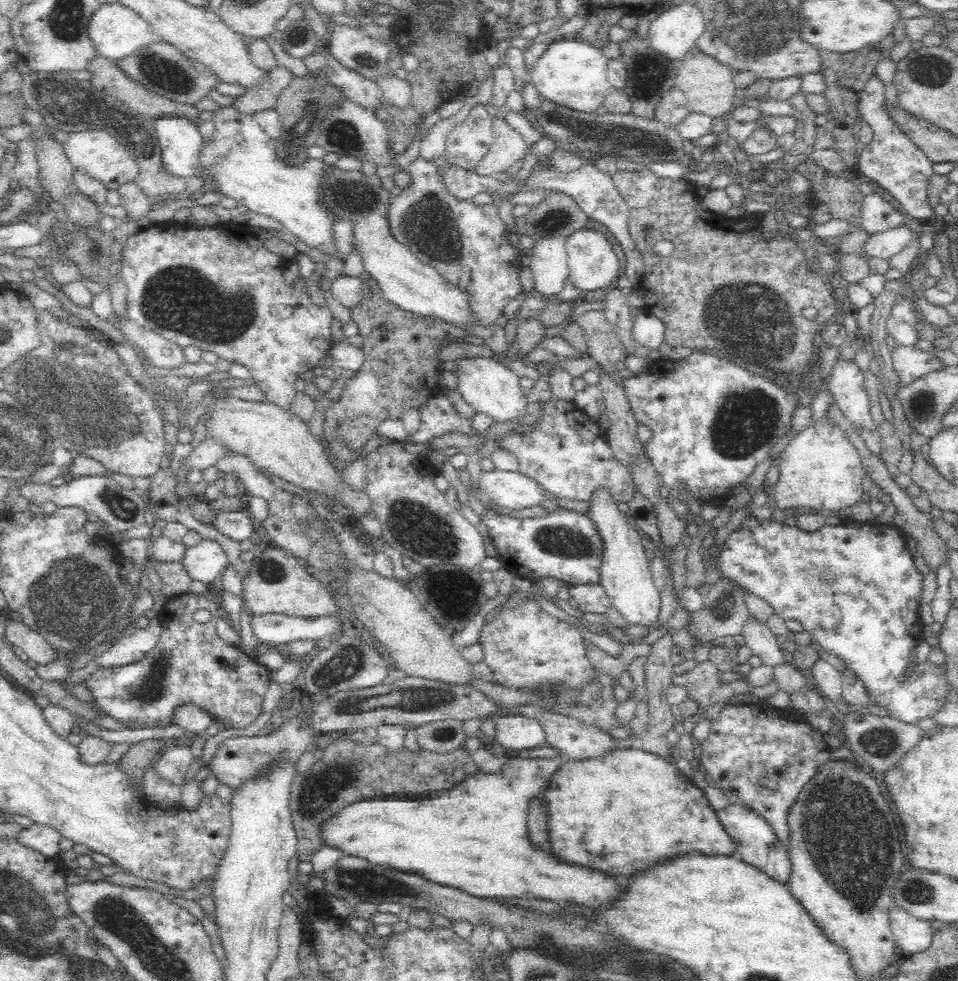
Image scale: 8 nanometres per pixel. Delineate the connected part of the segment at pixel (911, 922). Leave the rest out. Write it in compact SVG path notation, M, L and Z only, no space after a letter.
M897 906L889 910L889 927L906 956L928 950L935 934L929 922L918 920Z

